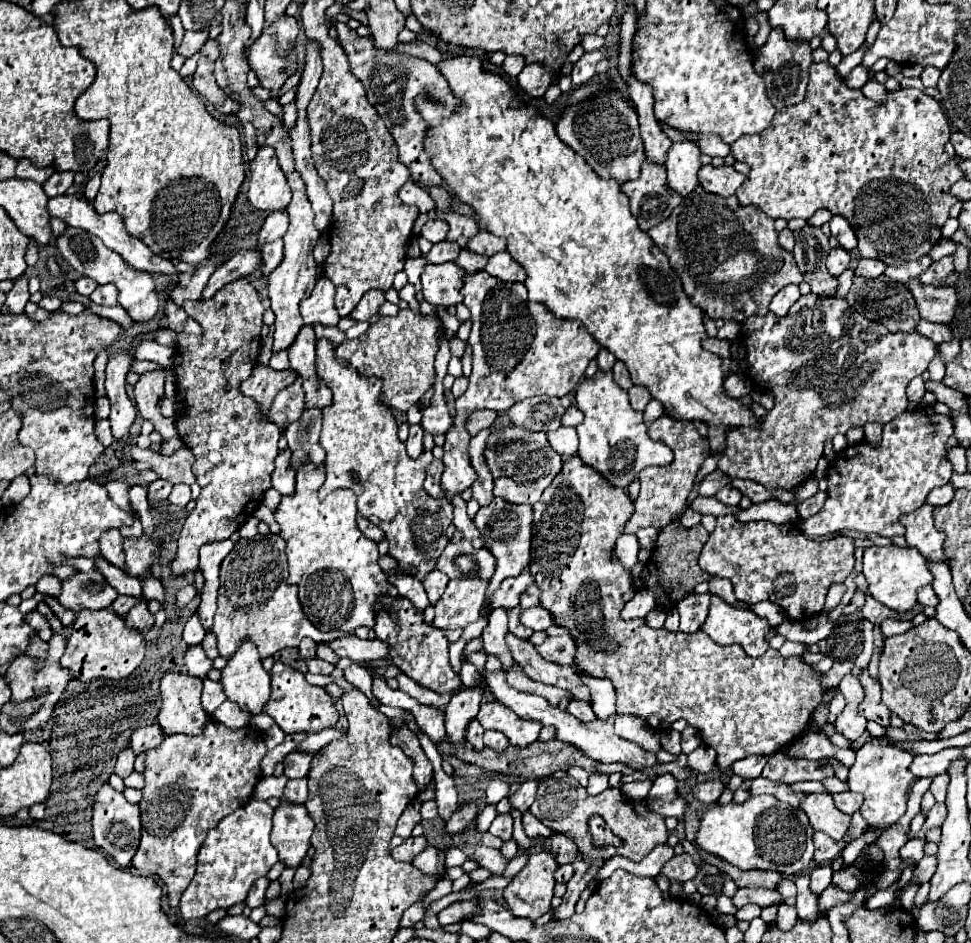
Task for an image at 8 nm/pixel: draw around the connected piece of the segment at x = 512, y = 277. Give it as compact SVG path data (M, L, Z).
M502 251L494 257L490 257L488 265L486 265L486 273L490 273L492 277L498 277L502 281L510 281L510 283L526 281L526 271L514 263L514 259L510 257L508 251Z

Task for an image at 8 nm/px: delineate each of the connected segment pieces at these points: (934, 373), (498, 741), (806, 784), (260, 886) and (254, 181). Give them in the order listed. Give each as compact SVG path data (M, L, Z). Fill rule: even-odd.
M936 345L936 357L934 357L934 361L930 363L930 367L928 367L928 373L930 373L930 379L932 381L940 381L942 377L944 377L944 361L942 361L942 357L940 357L940 347Z
M486 731L484 733L484 745L488 749L494 749L498 753L504 753L508 749L508 739L500 731Z
M804 781L794 783L794 785L790 785L790 787L794 787L794 791L803 792L803 793L827 793L823 784L820 781Z
M266 877L258 879L258 883L254 883L254 887L250 889L250 895L248 895L248 899L246 899L246 905L248 905L250 909L256 909L256 907L264 905L264 893L266 893L268 885L270 885L270 883L268 883Z
M260 147L250 161L248 197L254 209L278 211L290 203L290 187L272 147Z

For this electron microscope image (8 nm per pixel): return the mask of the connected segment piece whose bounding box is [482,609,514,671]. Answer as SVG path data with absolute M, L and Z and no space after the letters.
M498 609L492 611L492 615L488 617L488 625L482 633L484 639L484 651L490 655L496 655L502 661L504 671L510 671L510 667L514 665L514 659L510 655L510 649L506 645L506 633L508 633L508 615L506 611Z

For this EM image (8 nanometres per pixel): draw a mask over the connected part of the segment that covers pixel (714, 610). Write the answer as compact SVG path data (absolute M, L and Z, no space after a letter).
M712 595L710 611L702 625L702 631L706 631L706 635L718 645L742 645L750 657L760 657L770 649L764 637L768 631L768 621L750 609L728 605L718 595Z

